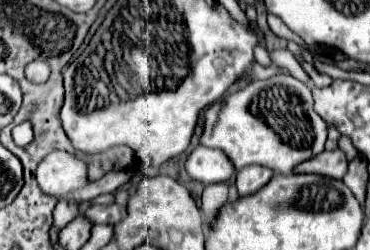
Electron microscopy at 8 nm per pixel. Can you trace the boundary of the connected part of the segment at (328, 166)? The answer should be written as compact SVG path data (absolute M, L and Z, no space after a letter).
M341 149L323 151L323 153L319 153L319 157L311 157L311 161L299 163L293 169L293 173L315 173L315 175L323 175L323 177L343 179L343 175L347 173L347 159Z

